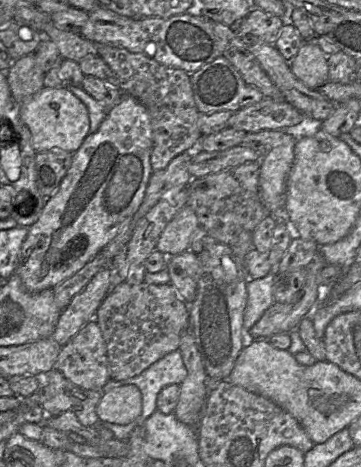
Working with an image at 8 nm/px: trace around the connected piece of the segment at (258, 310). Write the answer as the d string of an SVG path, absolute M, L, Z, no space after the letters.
M277 268L265 277L249 280L247 284L248 302L244 313L244 327L247 331L262 317L274 303L273 286Z

